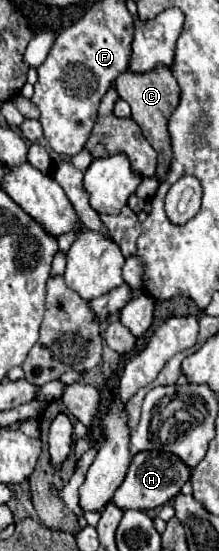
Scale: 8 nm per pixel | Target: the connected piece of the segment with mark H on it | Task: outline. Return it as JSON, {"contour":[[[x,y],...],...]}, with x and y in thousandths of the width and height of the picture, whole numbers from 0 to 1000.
{"contour":[[[667,817],[630,820],[603,831],[603,842],[584,849],[584,860],[548,886],[530,889],[511,911],[548,918],[557,926],[584,922],[630,922],[630,926],[703,926],[776,911],[804,897],[822,897],[822,886],[868,871],[877,853],[804,828],[776,820],[721,820],[721,817]]]}

